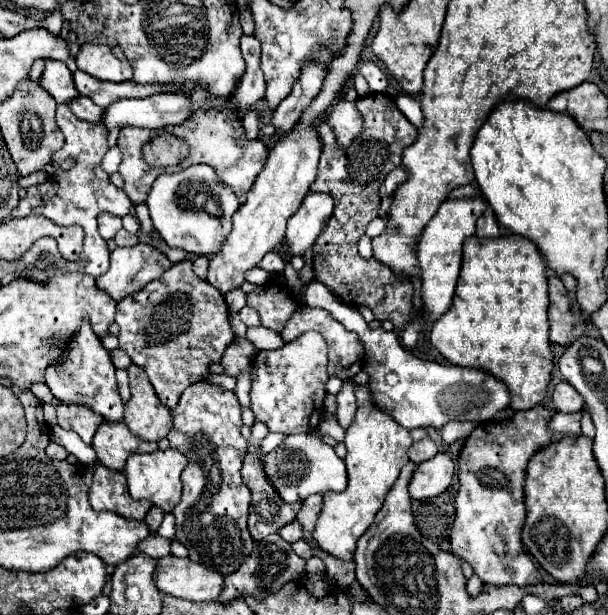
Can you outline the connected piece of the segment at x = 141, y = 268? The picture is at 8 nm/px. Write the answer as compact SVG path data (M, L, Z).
M136 244L134 248L116 248L110 254L108 272L102 274L100 278L96 278L96 286L102 288L108 296L112 296L112 300L120 302L122 298L142 290L148 282L160 278L170 266L172 266L172 262L166 258L166 254L162 254L160 250L152 248L150 244Z

